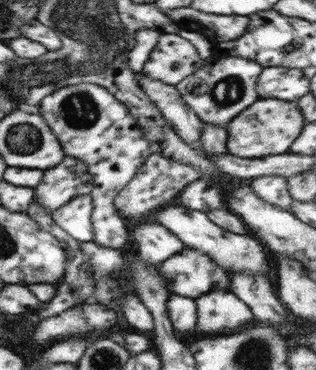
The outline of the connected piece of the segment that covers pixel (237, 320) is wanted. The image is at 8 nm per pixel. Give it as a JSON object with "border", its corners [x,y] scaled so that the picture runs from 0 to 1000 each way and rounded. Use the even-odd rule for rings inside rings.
{"border":[[[699,781],[614,808],[623,822],[623,895],[655,905],[734,903],[807,868],[801,843],[741,792]]]}

